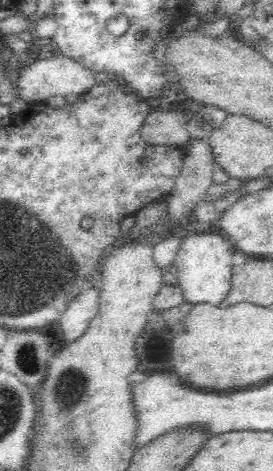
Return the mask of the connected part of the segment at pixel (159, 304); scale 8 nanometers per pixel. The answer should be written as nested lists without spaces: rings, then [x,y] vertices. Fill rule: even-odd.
[[[181,231],[177,253],[175,253],[173,271],[177,278],[176,284],[163,284],[157,295],[153,297],[152,307],[155,312],[175,307],[181,302],[209,303],[217,305],[225,299],[232,288],[233,259],[231,256],[237,250],[222,232],[193,233]]]

